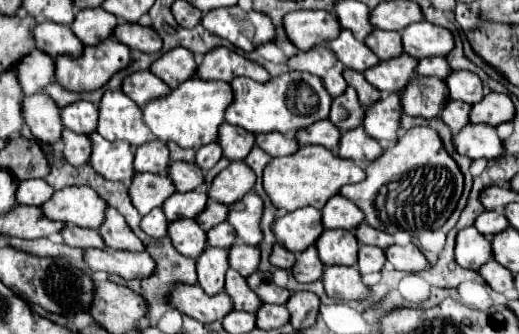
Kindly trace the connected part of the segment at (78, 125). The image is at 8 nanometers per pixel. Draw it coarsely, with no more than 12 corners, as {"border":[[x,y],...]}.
{"border":[[90,101],[62,107],[66,129],[96,131],[98,107]]}

